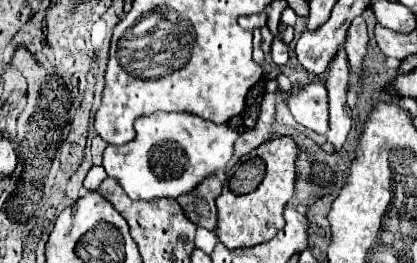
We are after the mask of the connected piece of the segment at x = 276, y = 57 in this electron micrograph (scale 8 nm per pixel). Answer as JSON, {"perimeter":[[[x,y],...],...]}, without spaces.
{"perimeter":[[[281,30],[275,34],[275,38],[273,38],[273,42],[271,42],[271,58],[273,58],[273,62],[279,64],[279,66],[289,60],[287,46],[285,46],[283,40],[281,40]]]}

